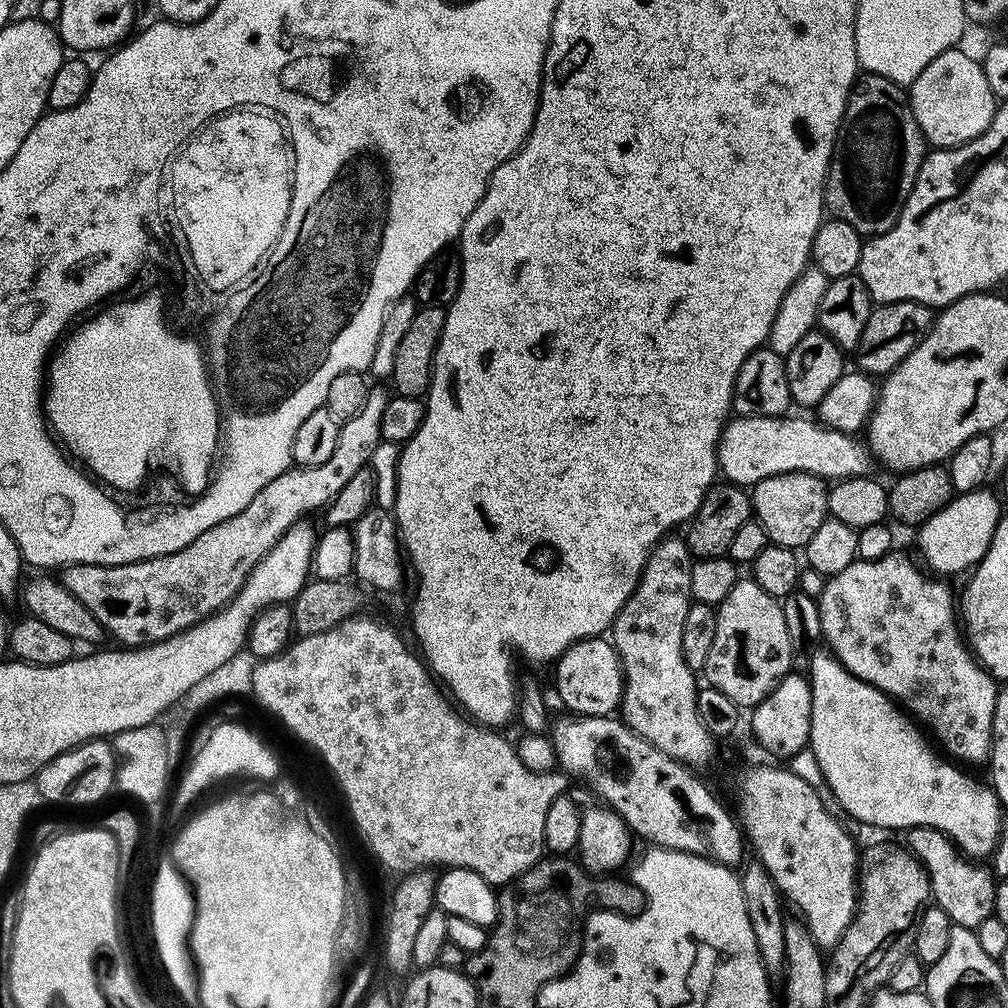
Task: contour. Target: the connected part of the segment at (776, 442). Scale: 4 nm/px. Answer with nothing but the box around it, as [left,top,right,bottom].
[716,415,874,486]

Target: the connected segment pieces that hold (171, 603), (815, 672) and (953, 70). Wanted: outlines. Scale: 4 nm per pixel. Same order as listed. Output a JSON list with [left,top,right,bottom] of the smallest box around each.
[[62,387,390,648],[806,647,1002,862],[910,50,998,149]]

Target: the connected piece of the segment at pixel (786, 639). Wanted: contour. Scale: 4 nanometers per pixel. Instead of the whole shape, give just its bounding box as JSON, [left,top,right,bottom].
[703,578,794,710]

